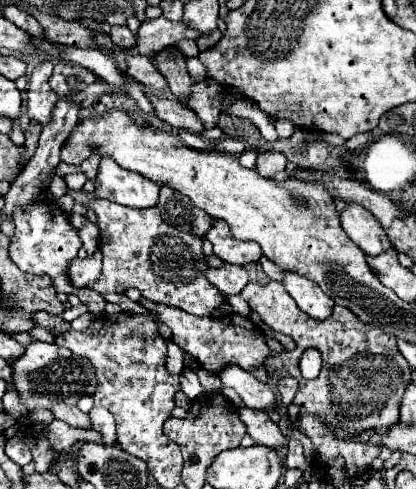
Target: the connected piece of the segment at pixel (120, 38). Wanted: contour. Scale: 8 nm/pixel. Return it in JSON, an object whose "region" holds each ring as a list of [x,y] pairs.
{"region":[[[113,25],[109,35],[111,35],[113,43],[115,43],[115,45],[119,45],[121,49],[135,45],[135,35],[129,31],[129,27],[127,27],[127,25]]]}

